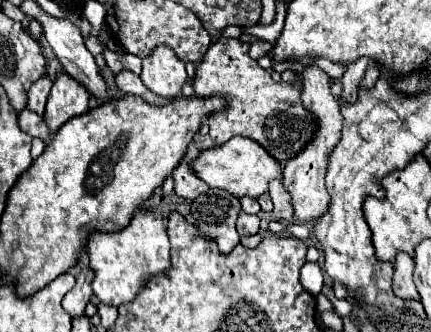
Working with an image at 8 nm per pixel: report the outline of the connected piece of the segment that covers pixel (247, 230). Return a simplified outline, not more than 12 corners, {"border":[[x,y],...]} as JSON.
{"border":[[241,212],[237,218],[239,236],[259,232],[259,216]]}

